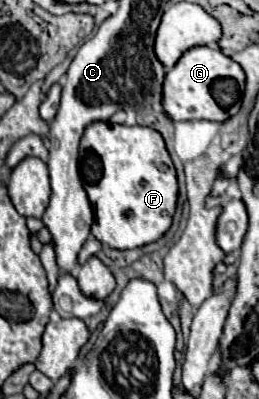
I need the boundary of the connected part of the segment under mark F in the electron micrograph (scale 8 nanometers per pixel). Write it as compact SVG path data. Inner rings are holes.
M105 121L87 125L79 145L79 171L95 213L91 233L101 243L107 243L113 249L135 249L157 241L171 227L177 207L177 177L175 165L165 149L165 141L155 129L141 125L109 125ZM129 211L133 211L133 221L127 217Z

